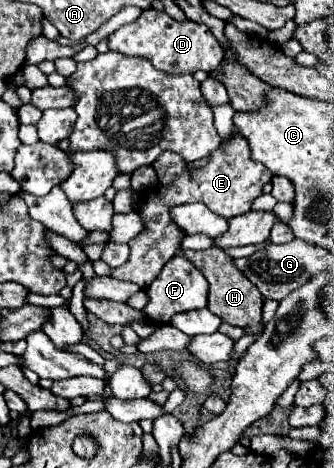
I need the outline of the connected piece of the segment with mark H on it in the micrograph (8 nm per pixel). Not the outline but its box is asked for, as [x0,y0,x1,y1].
[183,246,263,334]

